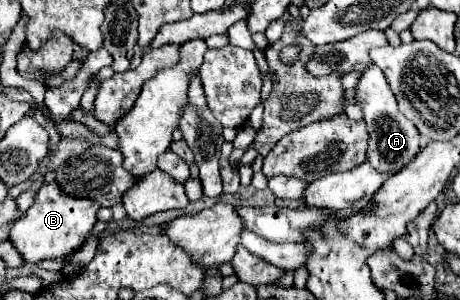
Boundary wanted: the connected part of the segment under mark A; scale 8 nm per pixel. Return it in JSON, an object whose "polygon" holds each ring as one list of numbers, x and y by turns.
{"polygon":[[370,66,368,70,362,72,362,78,358,82,358,94,360,98,360,106,364,112,364,120,368,126,368,152,366,152,366,160,386,178,390,178,392,174,396,174,398,170,402,170,402,166,408,166,414,156,420,152,420,132,418,128,398,110,396,98,388,86,386,76,382,74,382,70,378,66]]}

